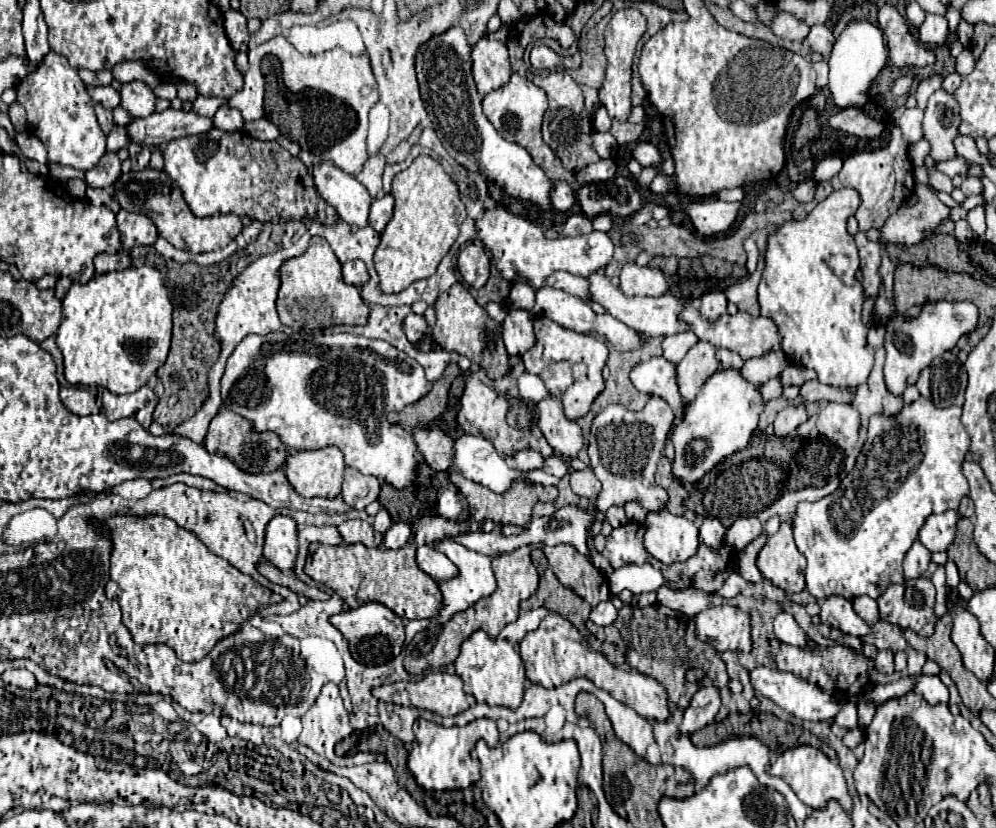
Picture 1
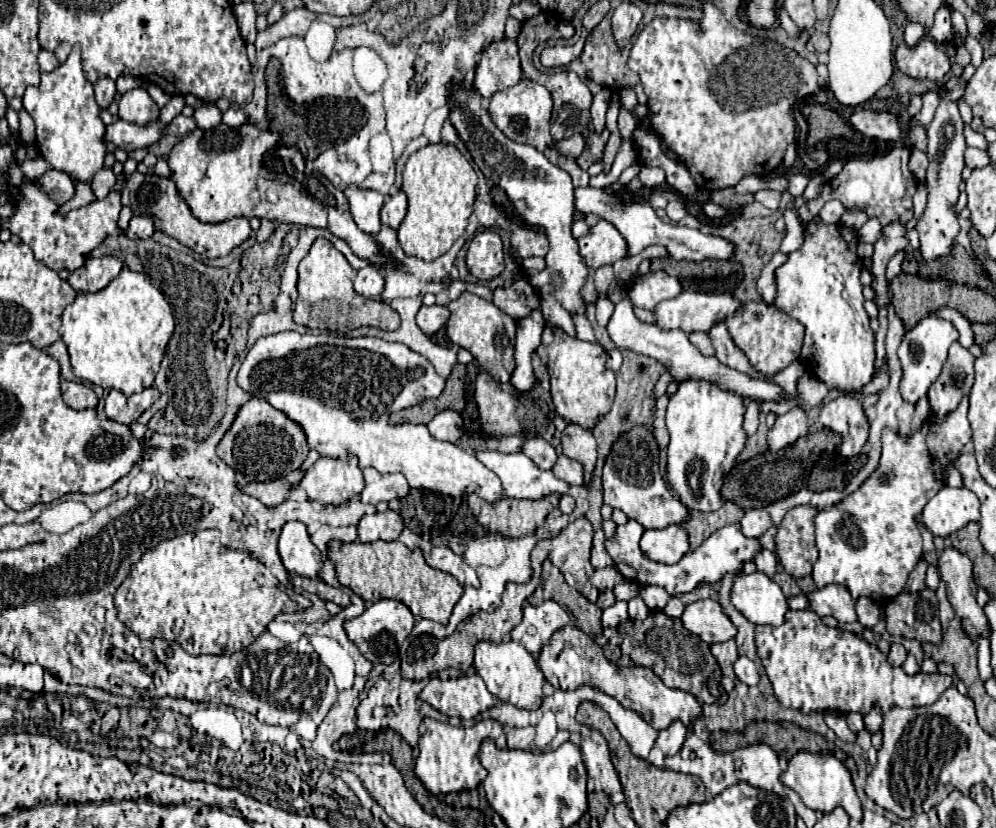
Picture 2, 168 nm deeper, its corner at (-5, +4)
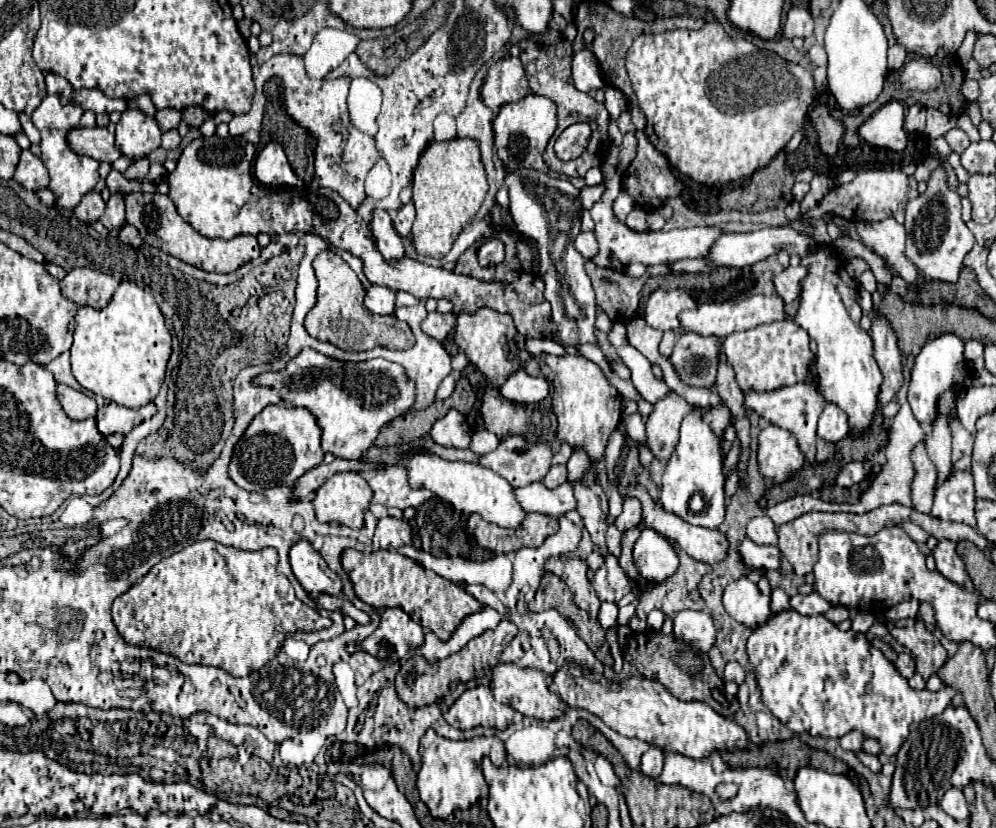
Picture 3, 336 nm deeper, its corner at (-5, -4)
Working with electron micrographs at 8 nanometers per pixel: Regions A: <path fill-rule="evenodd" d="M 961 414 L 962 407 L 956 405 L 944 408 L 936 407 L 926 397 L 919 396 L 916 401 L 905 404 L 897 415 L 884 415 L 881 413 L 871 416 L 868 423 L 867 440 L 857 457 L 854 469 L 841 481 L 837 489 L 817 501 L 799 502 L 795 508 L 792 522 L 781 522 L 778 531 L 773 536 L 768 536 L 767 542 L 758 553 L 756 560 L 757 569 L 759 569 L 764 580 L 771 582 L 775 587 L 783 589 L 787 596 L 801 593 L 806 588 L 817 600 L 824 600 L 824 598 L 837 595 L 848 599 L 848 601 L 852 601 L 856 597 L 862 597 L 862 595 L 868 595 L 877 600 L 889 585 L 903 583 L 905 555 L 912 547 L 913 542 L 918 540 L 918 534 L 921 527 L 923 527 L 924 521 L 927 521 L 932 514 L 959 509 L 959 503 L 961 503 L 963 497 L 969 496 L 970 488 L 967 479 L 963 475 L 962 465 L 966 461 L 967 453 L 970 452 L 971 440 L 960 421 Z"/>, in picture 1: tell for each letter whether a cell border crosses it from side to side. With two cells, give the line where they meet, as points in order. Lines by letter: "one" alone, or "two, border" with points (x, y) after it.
A: two, border (791, 522), (793, 542), (805, 560), (803, 572), (806, 587)

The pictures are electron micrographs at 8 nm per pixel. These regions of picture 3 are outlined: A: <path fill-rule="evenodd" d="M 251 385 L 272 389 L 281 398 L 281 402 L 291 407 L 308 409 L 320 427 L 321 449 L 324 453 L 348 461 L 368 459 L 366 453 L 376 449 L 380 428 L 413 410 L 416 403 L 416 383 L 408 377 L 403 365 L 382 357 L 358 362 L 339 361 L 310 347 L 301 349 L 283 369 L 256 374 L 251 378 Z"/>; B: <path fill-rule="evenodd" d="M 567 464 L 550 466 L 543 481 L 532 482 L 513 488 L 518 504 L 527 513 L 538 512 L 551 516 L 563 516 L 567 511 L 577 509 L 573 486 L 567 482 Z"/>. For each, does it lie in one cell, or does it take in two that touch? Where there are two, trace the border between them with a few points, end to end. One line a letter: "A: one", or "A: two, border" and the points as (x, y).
A: one
B: two, border (541, 482), (549, 488), (567, 482)

